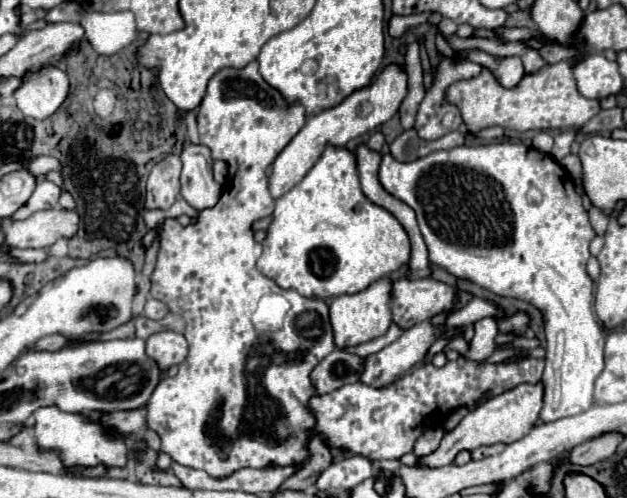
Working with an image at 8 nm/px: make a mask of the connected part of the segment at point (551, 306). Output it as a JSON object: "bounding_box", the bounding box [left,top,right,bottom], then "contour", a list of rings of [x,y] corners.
{"bounding_box":[380,143,606,423],"contour":[[[496,143],[496,145],[460,145],[448,151],[434,151],[422,159],[416,159],[412,163],[398,163],[390,153],[382,157],[380,163],[380,183],[382,187],[398,197],[400,201],[404,201],[406,205],[410,205],[416,211],[418,217],[418,225],[422,231],[422,237],[428,245],[430,251],[430,261],[438,267],[444,267],[450,275],[454,275],[456,279],[466,279],[472,281],[496,295],[502,297],[514,297],[514,299],[522,299],[530,305],[534,305],[536,309],[542,311],[544,317],[544,331],[546,331],[546,369],[542,375],[542,385],[544,385],[544,407],[540,411],[540,421],[542,423],[552,423],[556,419],[562,417],[570,417],[570,415],[578,415],[582,411],[586,411],[588,407],[594,405],[594,381],[600,375],[600,371],[604,369],[604,359],[602,359],[602,351],[604,351],[604,341],[606,335],[602,331],[602,327],[596,323],[594,313],[592,313],[592,289],[594,283],[586,273],[586,261],[590,257],[588,245],[590,241],[596,237],[590,221],[588,221],[588,213],[582,207],[582,199],[576,195],[574,191],[574,183],[568,171],[564,171],[550,155],[540,153],[536,149],[528,149],[524,145],[518,143]]]}

